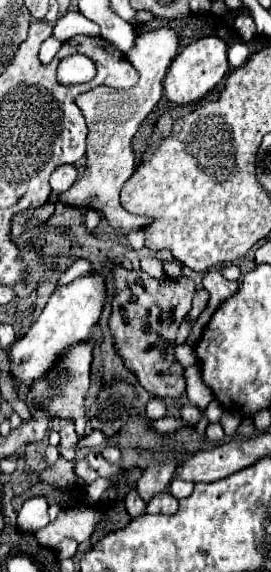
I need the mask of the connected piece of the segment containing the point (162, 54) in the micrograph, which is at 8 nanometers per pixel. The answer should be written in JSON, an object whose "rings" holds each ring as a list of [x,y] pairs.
{"rings":[[[159,28],[135,38],[133,48],[127,52],[133,68],[139,72],[139,82],[131,90],[116,90],[107,86],[91,88],[83,92],[75,100],[87,118],[87,170],[67,192],[57,196],[59,202],[71,208],[95,208],[103,212],[105,220],[123,232],[137,230],[149,224],[147,218],[133,216],[121,208],[119,192],[125,180],[135,170],[135,154],[133,154],[132,140],[139,128],[139,124],[147,118],[147,114],[155,108],[155,104],[163,96],[163,80],[165,74],[177,54],[177,32],[171,28]]]}

